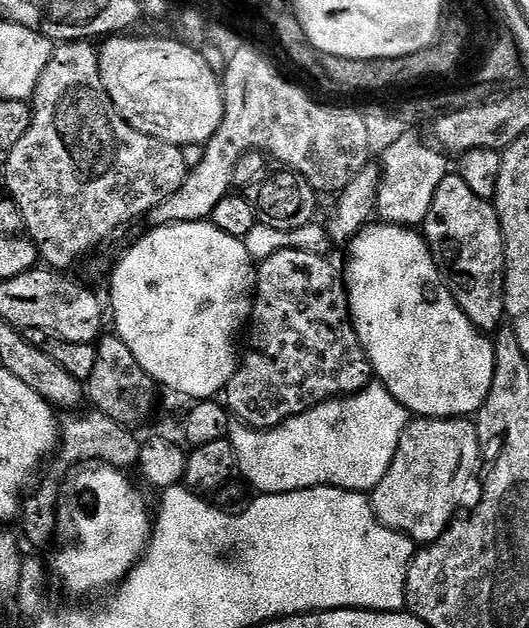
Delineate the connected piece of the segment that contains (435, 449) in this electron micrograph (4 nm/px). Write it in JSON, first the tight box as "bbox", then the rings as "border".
{"bbox":[370,419,482,543],"border":[[[416,419],[409,424],[409,427],[402,439],[400,440],[400,447],[396,452],[396,458],[392,464],[392,470],[386,475],[386,479],[378,485],[376,489],[373,489],[370,494],[370,500],[372,503],[372,510],[376,512],[376,517],[386,527],[390,527],[394,531],[399,533],[405,533],[414,543],[431,543],[439,541],[443,533],[447,533],[448,526],[453,524],[457,520],[458,514],[456,512],[460,509],[460,504],[464,501],[464,496],[468,493],[468,488],[472,485],[472,480],[476,477],[476,472],[480,469],[480,444],[482,444],[482,438],[478,432],[477,426],[468,419]]]}

